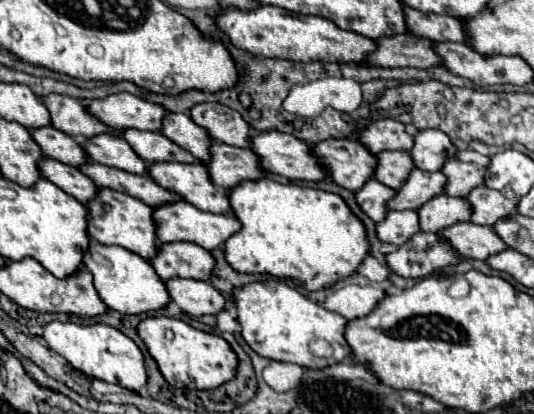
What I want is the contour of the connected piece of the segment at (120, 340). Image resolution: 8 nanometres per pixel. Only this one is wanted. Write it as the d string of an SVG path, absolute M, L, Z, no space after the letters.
M52 320L42 326L44 334L42 338L46 340L48 348L62 358L66 358L68 364L72 364L76 370L84 372L90 378L98 378L110 384L118 384L126 390L142 390L146 386L146 368L144 368L144 356L140 348L124 336L120 330L106 326L106 324L74 324L74 322L60 322Z

